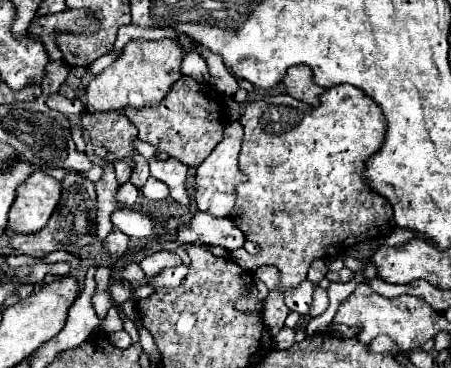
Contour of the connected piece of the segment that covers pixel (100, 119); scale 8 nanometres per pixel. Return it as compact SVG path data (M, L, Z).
M83 111L81 115L81 129L87 131L89 135L89 141L93 145L93 153L109 163L115 163L115 161L121 161L121 159L131 159L133 161L133 177L131 177L131 183L135 187L143 187L145 181L149 179L149 165L147 161L137 153L137 149L133 147L135 141L137 141L137 129L135 125L119 111L109 111L109 113L99 113L99 111Z

